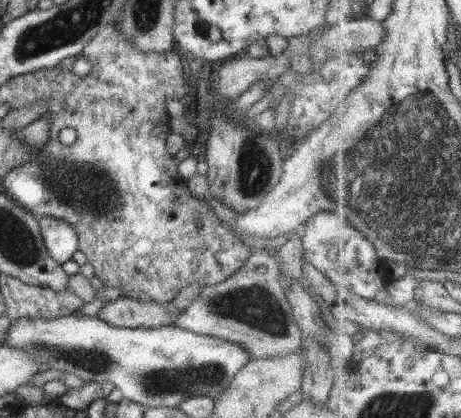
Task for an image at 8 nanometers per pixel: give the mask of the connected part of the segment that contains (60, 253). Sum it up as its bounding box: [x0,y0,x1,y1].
[40,215,80,264]

